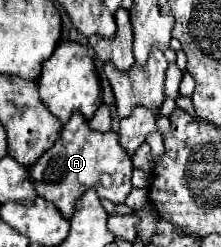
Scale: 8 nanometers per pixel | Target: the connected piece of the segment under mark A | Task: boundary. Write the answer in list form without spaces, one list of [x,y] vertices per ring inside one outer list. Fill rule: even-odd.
[[[75,112],[71,120],[63,126],[55,144],[31,166],[31,178],[37,190],[37,196],[53,202],[55,208],[67,220],[71,218],[75,210],[75,200],[89,188],[95,188],[99,198],[107,198],[113,204],[123,204],[127,194],[133,188],[131,172],[133,172],[133,164],[131,164],[131,158],[125,154],[123,146],[119,146],[119,134],[117,132],[99,134],[91,130],[87,120],[79,112]],[[103,174],[111,178],[109,186],[103,186],[101,182]]]

